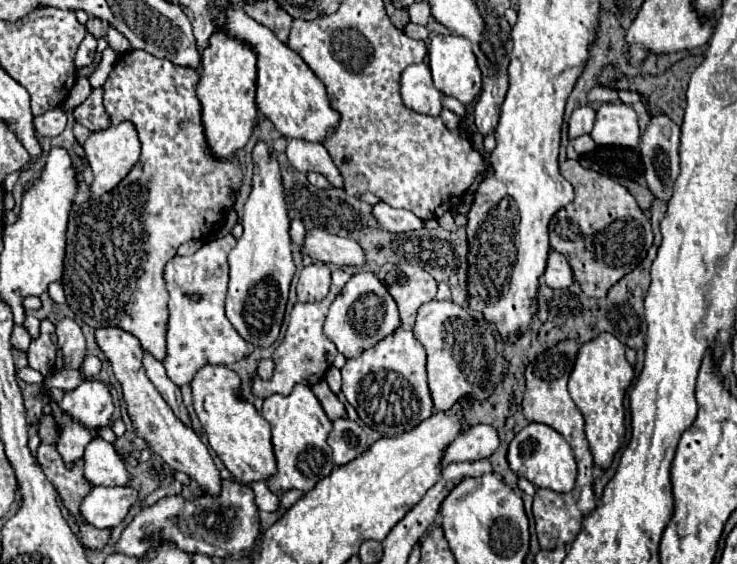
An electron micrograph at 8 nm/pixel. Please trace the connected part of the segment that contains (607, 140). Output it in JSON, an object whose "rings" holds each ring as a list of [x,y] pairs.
{"rings":[[[602,103],[596,111],[592,139],[596,145],[636,147],[640,143],[638,115],[626,103]]]}

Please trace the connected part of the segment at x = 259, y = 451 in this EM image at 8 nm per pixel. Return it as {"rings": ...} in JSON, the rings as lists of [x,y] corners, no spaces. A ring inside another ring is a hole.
{"rings":[[[206,365],[190,383],[196,415],[208,437],[210,447],[218,453],[226,469],[240,483],[266,481],[276,475],[276,457],[268,421],[254,409],[252,403],[240,401],[240,377],[224,365]]]}

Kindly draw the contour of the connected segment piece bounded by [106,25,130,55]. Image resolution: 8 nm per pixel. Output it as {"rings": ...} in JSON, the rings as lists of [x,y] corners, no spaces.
{"rings":[[[112,25],[108,27],[106,37],[108,37],[108,45],[110,45],[118,55],[124,55],[124,53],[130,51],[130,43],[128,43],[128,39],[126,39],[122,33],[118,33]]]}

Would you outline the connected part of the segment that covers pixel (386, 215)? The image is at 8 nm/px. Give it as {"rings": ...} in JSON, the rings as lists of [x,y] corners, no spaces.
{"rings":[[[386,203],[374,205],[374,217],[380,221],[382,229],[388,229],[392,233],[402,233],[402,231],[412,231],[412,229],[424,227],[424,219],[416,217],[412,211],[396,209]]]}

